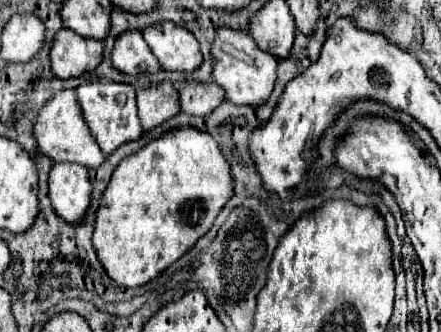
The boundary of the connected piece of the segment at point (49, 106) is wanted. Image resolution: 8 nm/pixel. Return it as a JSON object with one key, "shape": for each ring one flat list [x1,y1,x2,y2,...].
{"shape":[[58,91,40,107,38,115,32,119,32,135,38,145,38,155,44,155,54,163,68,161,84,167,98,167,106,159,90,135,80,107,76,107,76,95,72,91]]}

